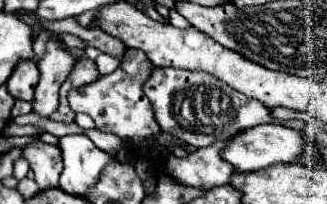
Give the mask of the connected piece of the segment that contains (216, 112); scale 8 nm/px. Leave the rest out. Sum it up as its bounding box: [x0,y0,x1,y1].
[143,68,271,148]

